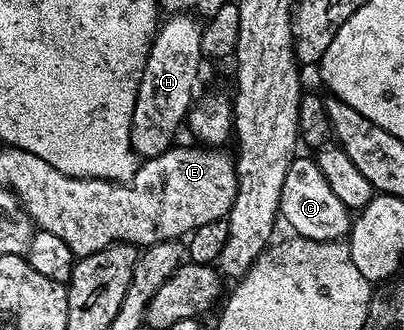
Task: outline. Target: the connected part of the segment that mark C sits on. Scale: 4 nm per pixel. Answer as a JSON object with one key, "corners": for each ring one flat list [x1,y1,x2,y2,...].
{"corners":[[295,156,288,172,284,176,284,188,280,188,280,204,278,213,281,221,291,226,293,233,300,238,316,240,317,242,337,242,349,235,352,225,352,212,332,192,324,172,318,167,313,157]]}

